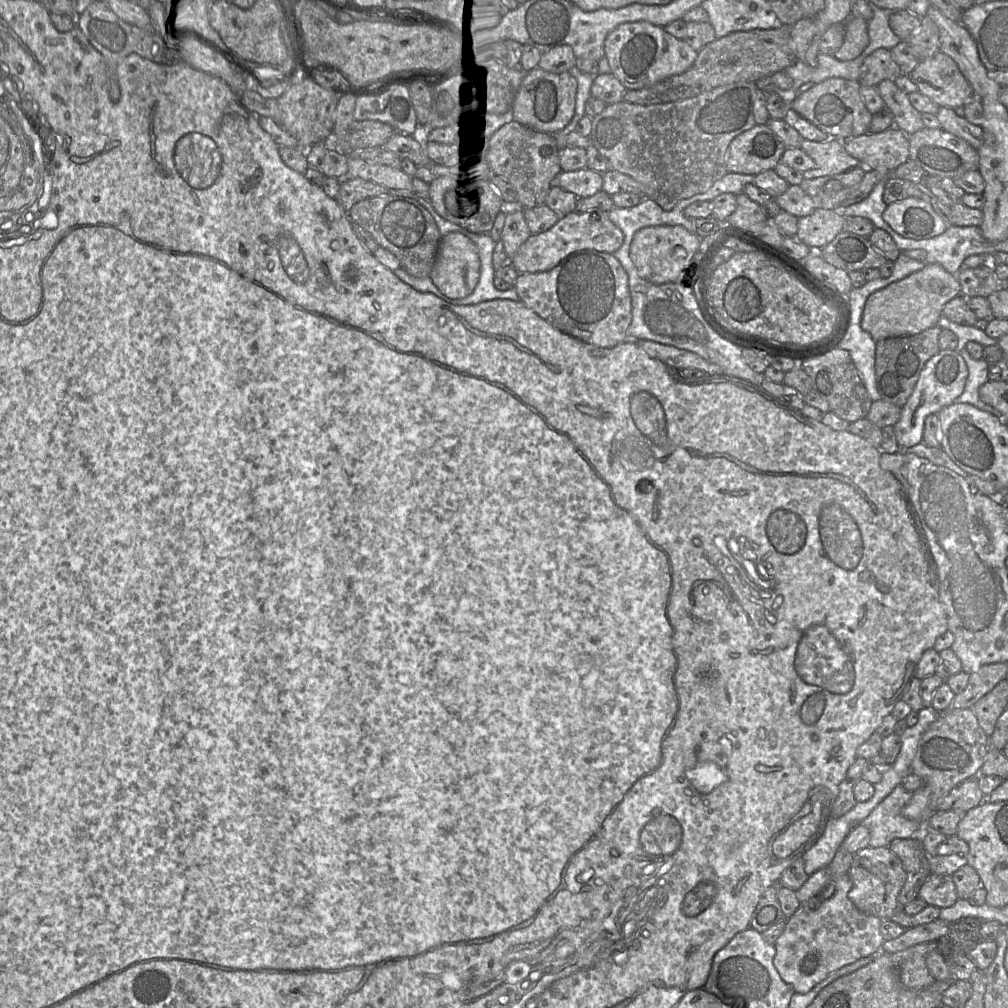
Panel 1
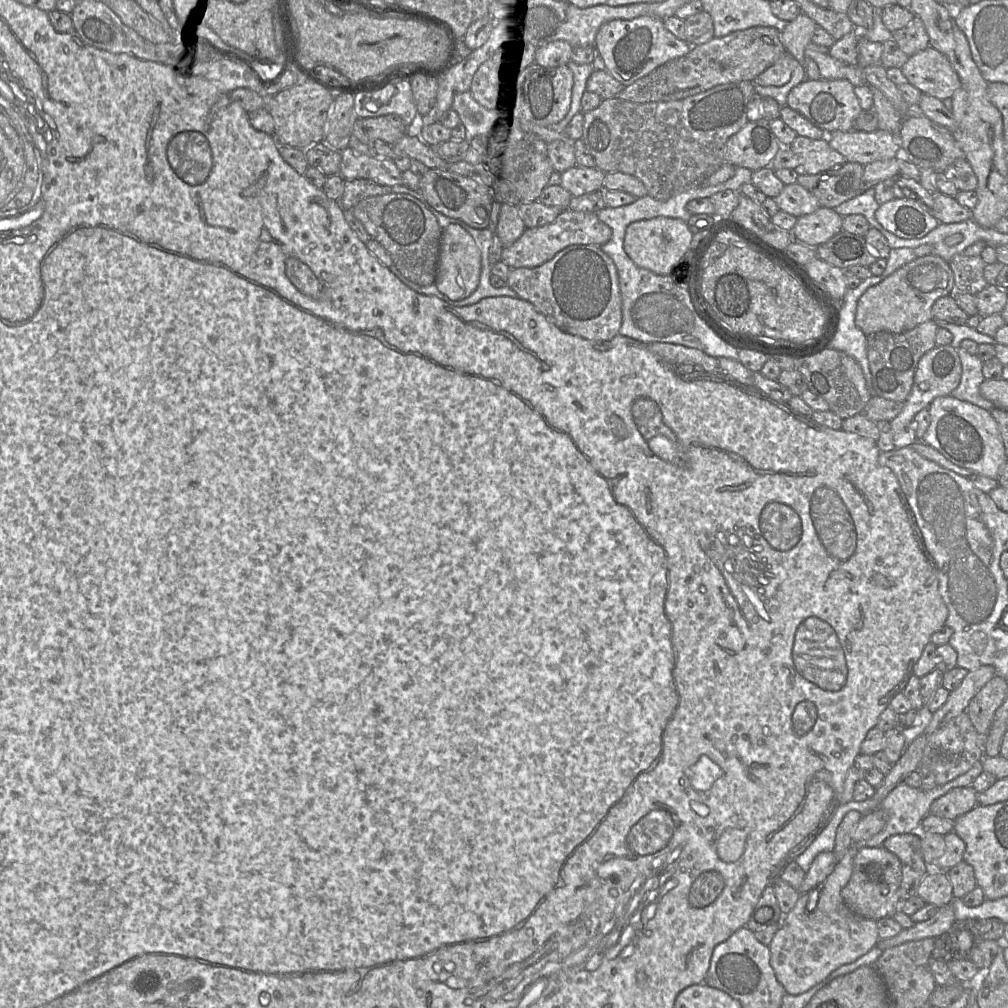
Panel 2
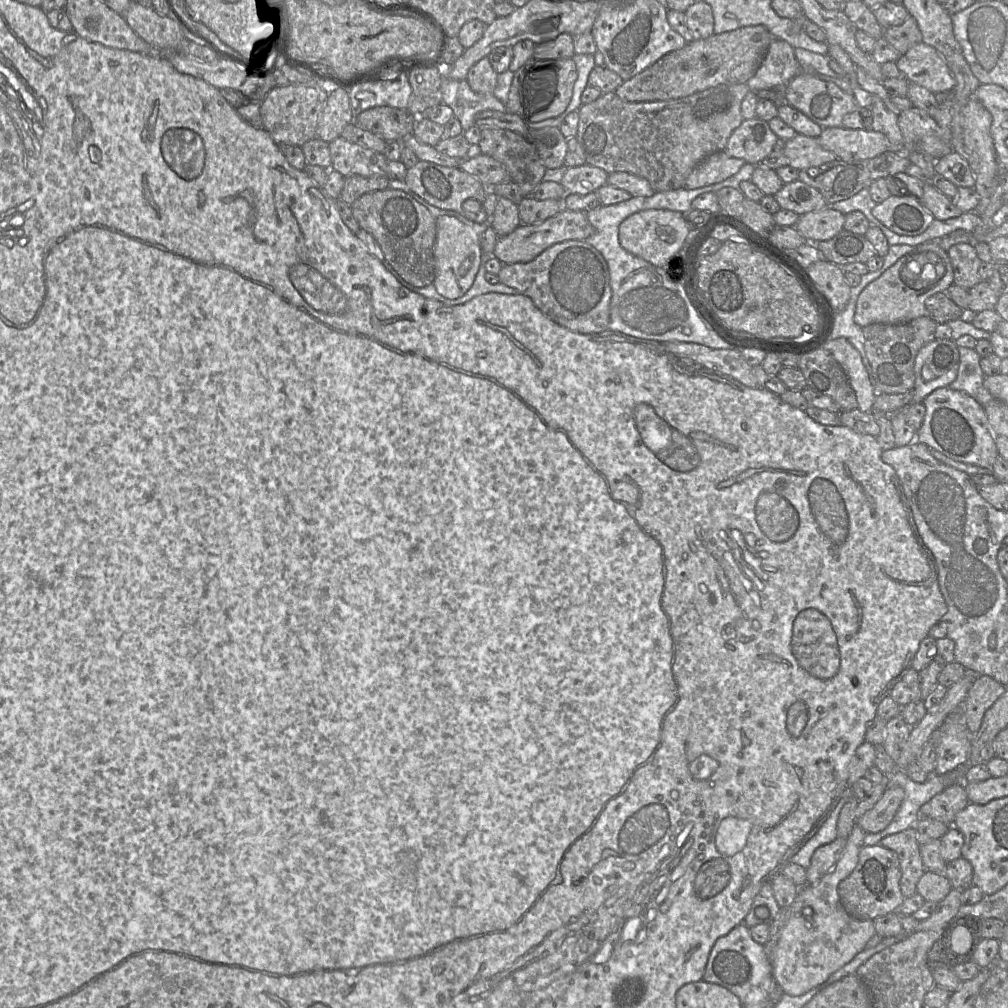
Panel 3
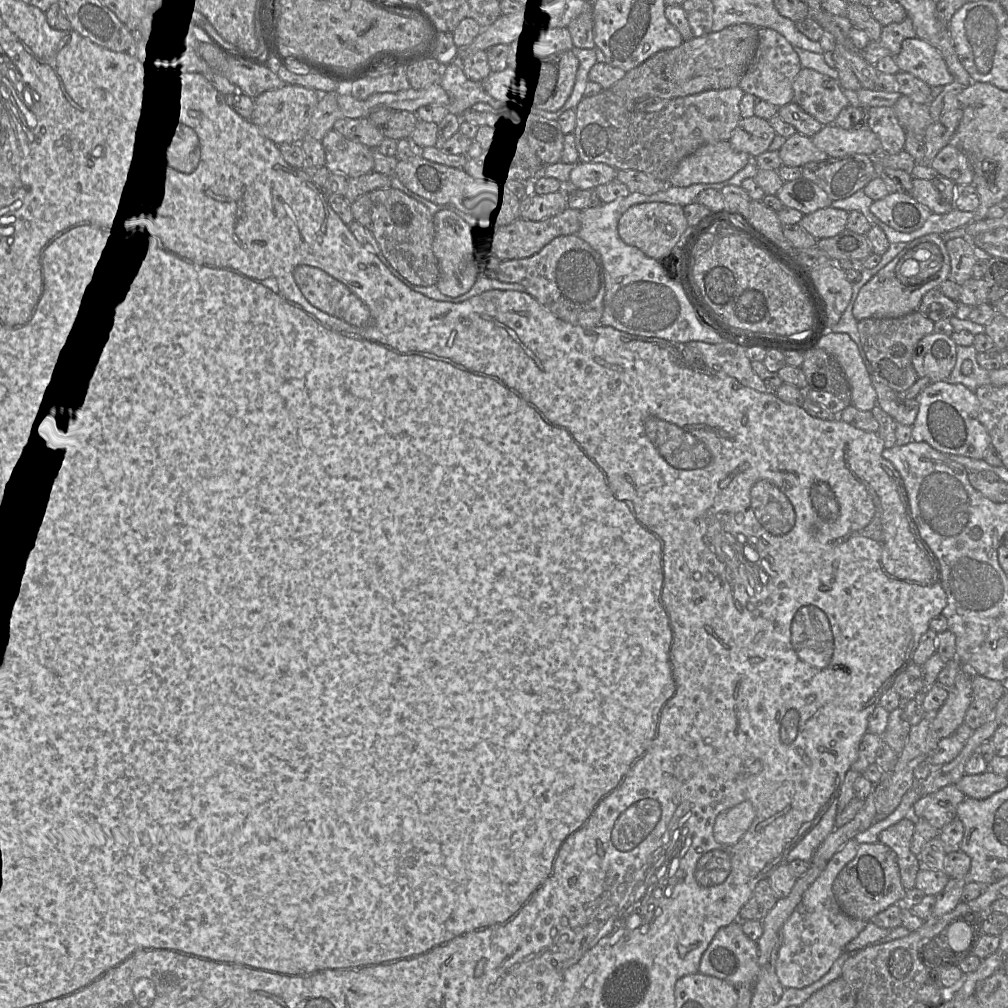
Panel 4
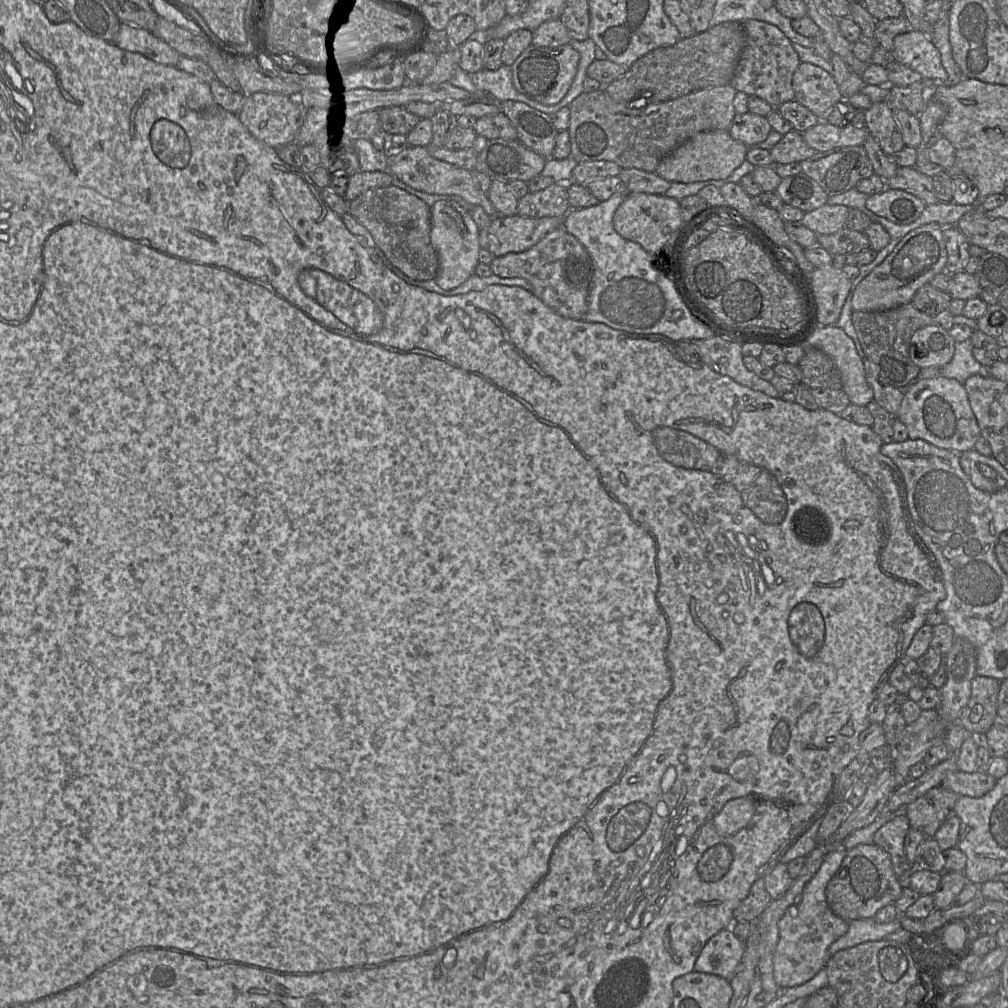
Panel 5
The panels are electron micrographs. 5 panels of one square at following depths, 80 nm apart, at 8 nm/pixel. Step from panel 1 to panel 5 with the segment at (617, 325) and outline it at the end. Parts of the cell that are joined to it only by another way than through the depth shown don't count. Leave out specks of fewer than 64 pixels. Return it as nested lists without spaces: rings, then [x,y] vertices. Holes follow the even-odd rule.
[[[557,228],[544,236],[530,249],[508,253],[495,257],[490,264],[495,275],[501,278],[524,278],[530,284],[530,291],[555,313],[576,320],[584,318],[588,310],[588,295],[592,286],[594,265],[585,247],[570,233],[563,228]]]

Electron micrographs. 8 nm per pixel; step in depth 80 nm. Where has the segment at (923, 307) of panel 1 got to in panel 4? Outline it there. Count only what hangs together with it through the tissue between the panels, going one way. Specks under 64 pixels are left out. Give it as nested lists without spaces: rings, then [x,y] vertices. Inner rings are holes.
[[[927,234],[909,243],[860,290],[853,306],[857,321],[866,318],[899,318],[918,310],[923,296],[950,278],[951,261],[939,234]]]

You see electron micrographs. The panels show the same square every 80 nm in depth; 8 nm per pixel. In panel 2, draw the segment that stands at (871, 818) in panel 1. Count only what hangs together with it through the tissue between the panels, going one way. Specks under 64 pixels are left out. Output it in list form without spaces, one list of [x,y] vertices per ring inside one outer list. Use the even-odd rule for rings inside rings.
[[[976,763],[968,772],[944,785],[938,785],[929,790],[913,788],[907,785],[904,781],[901,782],[882,800],[880,804],[880,808],[888,814],[888,822],[886,826],[882,831],[865,841],[863,845],[867,847],[883,846],[883,842],[892,835],[920,832],[919,829],[923,818],[930,814],[930,806],[938,797],[947,793],[952,788],[972,785],[973,781],[983,771],[982,764]]]

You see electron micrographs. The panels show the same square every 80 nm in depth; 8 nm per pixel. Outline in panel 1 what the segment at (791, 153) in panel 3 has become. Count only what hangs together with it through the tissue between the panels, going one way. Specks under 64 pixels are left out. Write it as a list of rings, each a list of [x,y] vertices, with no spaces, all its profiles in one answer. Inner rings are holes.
[[[829,138],[823,142],[802,139],[800,148],[815,162],[815,168],[802,173],[807,179],[839,174],[861,165],[847,153],[840,139]]]

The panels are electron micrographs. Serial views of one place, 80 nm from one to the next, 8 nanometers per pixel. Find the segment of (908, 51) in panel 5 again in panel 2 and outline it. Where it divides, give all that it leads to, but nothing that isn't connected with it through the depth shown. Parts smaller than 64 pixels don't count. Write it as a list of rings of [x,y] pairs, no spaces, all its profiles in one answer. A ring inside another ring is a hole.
[[[931,46],[909,56],[900,69],[923,94],[942,101],[951,100],[960,87],[958,74],[947,56]]]

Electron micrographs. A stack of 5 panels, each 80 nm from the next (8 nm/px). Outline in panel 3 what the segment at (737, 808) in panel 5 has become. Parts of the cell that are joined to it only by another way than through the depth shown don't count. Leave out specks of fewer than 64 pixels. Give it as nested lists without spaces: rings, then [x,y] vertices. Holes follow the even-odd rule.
[[[737,817],[724,818],[717,829],[715,843],[717,850],[725,856],[733,856],[746,845],[752,829],[749,820]]]

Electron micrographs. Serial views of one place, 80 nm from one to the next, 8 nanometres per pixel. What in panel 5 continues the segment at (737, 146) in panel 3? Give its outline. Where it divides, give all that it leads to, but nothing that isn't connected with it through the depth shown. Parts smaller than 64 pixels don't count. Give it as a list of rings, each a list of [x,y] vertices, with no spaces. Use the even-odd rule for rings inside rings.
[[[747,112],[735,115],[728,132],[733,139],[753,147],[766,140],[771,130],[766,117]]]

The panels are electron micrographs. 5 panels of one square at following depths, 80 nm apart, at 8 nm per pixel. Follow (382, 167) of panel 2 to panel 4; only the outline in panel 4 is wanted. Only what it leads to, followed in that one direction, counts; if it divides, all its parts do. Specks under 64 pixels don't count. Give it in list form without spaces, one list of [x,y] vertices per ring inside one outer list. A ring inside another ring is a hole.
[[[334,129],[326,133],[321,143],[325,150],[325,167],[331,173],[352,178],[373,171],[373,149],[344,137]]]

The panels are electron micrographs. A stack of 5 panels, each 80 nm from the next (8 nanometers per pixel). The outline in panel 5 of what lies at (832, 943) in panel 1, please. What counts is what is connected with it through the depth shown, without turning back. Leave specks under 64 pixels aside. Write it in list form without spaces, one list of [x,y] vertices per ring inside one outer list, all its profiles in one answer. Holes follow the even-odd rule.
[[[840,843],[826,855],[817,873],[778,923],[779,940],[773,957],[773,976],[781,989],[799,986],[811,980],[831,956],[830,945],[848,931],[849,922],[833,913],[825,894],[828,882],[839,869],[846,853],[847,850]]]

